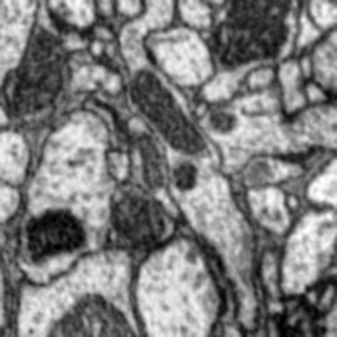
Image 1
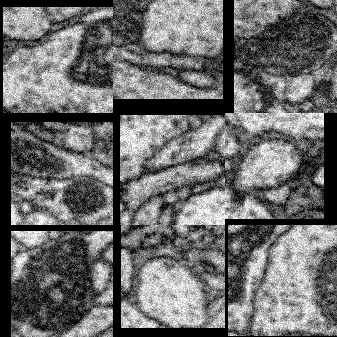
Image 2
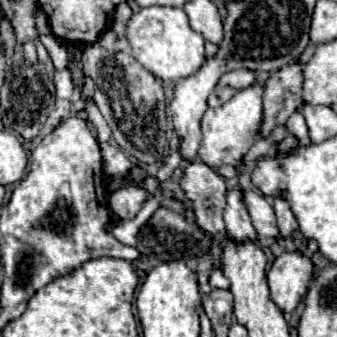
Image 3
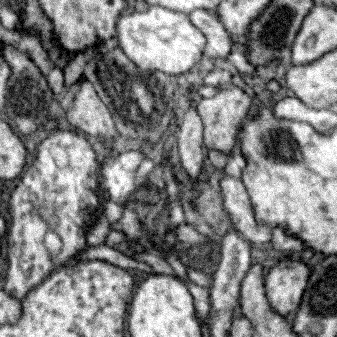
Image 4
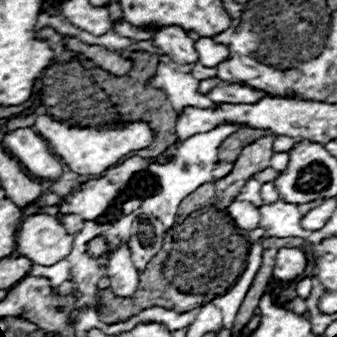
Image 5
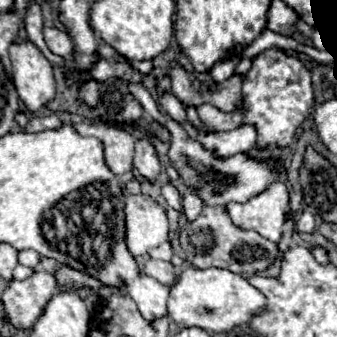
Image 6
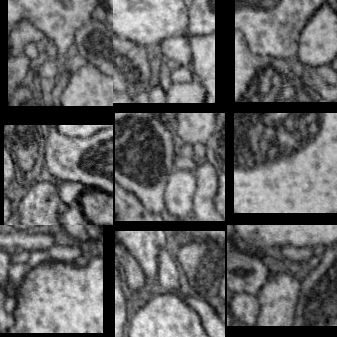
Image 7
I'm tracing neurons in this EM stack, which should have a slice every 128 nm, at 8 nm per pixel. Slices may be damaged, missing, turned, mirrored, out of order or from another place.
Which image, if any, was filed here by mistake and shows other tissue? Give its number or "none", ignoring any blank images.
5

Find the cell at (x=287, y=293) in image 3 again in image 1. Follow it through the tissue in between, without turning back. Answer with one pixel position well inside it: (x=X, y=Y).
(x=313, y=243)

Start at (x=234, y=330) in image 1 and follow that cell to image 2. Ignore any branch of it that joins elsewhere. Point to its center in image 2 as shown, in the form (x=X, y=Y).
(x=201, y=80)

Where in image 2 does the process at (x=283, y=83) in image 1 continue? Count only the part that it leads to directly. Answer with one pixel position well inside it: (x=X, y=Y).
(x=134, y=193)

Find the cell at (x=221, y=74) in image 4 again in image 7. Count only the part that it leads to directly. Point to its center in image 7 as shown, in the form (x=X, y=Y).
(x=178, y=49)

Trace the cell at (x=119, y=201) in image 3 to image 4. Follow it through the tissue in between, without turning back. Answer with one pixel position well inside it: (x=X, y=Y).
(x=130, y=225)

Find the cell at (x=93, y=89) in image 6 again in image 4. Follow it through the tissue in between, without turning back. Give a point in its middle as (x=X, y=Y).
(x=236, y=263)

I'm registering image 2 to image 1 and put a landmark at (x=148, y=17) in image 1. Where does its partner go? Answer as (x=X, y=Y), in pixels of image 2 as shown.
(x=131, y=271)

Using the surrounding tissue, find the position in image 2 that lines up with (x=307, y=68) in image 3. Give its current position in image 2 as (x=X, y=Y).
(x=100, y=324)

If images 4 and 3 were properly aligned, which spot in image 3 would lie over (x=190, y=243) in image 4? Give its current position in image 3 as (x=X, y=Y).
(x=192, y=233)

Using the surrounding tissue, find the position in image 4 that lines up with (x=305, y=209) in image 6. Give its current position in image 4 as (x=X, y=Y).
(x=44, y=91)

